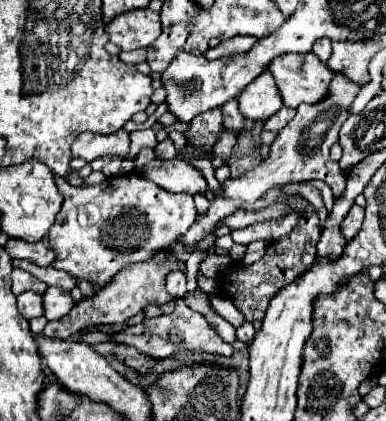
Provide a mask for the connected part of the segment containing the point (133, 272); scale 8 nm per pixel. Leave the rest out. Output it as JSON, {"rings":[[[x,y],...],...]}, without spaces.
{"rings":[[[165,252],[151,258],[151,262],[139,262],[139,266],[129,266],[127,270],[121,270],[115,276],[115,280],[111,284],[107,284],[103,290],[99,290],[95,296],[83,298],[81,302],[77,302],[67,316],[53,320],[53,322],[47,322],[43,334],[51,336],[51,338],[67,340],[67,338],[75,336],[77,332],[81,332],[83,328],[89,328],[89,326],[127,322],[131,316],[135,316],[147,304],[159,306],[159,304],[169,302],[171,296],[165,294],[165,276],[173,270],[183,270],[183,268],[185,268],[183,262],[179,262],[175,258],[167,258]]]}

